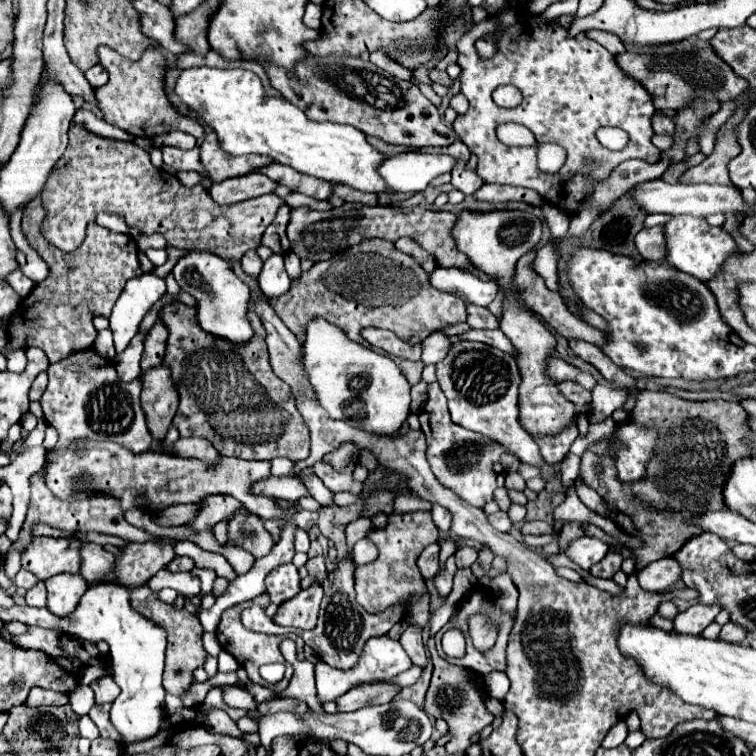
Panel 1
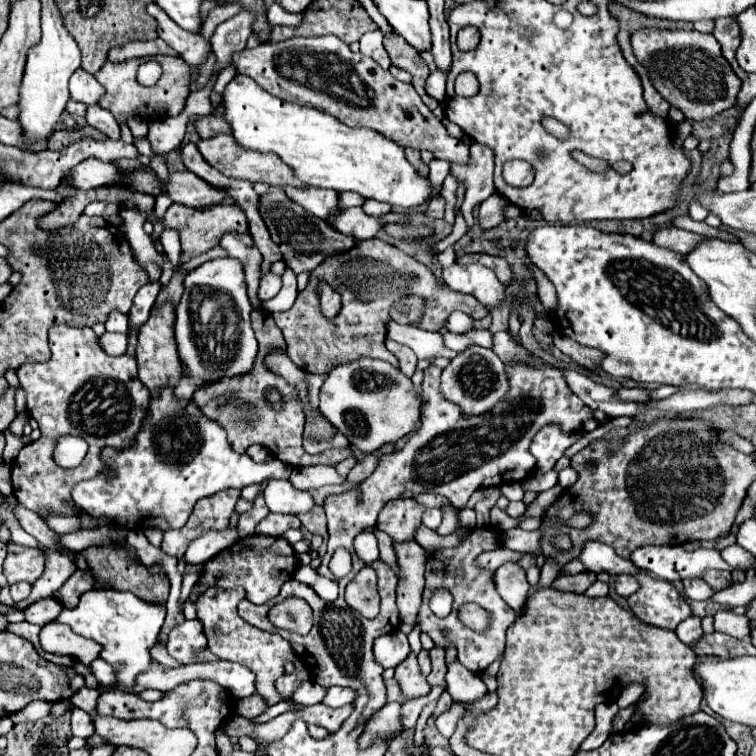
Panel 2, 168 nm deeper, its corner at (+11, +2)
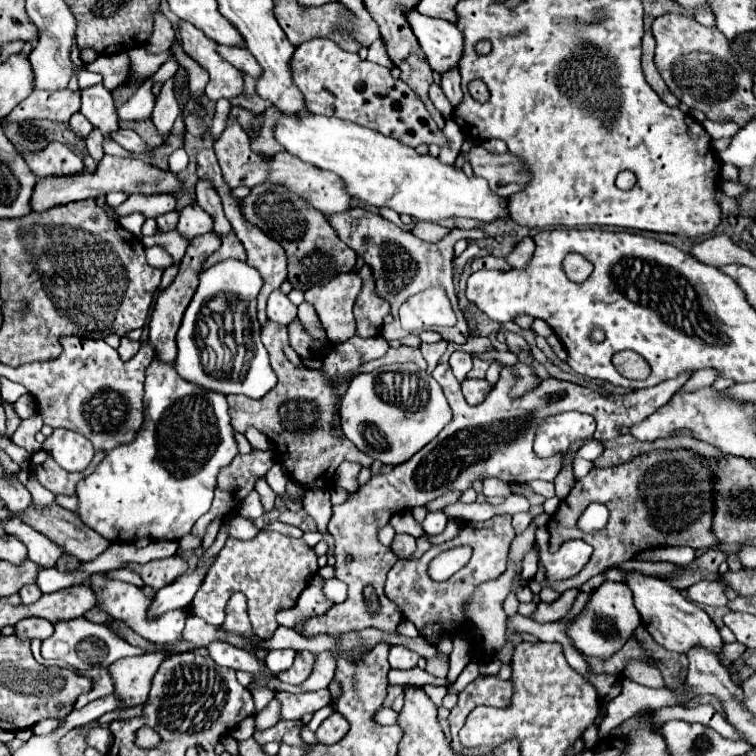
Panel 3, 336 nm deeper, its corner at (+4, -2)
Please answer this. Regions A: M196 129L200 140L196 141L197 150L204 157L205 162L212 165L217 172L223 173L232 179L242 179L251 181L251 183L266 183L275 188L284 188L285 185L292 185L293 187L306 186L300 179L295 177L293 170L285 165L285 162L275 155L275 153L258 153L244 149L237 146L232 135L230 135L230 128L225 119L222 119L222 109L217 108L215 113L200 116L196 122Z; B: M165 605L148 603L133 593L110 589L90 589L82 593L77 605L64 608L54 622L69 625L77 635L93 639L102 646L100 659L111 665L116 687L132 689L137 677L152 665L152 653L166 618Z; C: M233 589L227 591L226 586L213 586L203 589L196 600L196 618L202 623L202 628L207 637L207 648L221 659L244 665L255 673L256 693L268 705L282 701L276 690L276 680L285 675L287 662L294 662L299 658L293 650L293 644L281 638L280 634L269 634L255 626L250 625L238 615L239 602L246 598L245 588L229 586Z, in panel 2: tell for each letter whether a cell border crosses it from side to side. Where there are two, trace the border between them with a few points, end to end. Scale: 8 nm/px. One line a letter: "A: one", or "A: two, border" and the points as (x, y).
A: two, border (229, 134), (218, 133), (200, 138)
B: one
C: one

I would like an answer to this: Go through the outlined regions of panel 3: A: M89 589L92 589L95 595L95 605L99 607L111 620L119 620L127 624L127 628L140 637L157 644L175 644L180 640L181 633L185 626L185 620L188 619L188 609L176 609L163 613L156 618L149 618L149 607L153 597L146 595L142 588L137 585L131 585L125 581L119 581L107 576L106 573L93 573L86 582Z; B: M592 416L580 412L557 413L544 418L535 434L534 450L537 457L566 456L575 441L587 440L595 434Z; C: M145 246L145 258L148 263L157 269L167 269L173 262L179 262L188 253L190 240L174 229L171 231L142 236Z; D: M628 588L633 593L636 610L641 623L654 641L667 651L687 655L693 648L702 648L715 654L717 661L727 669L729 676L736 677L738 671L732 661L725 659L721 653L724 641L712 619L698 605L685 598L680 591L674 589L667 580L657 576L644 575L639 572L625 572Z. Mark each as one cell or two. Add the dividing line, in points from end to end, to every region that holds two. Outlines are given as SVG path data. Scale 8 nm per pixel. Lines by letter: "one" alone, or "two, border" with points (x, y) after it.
A: one
B: one
C: two, border (145, 246), (159, 244), (170, 254), (174, 261)
D: one

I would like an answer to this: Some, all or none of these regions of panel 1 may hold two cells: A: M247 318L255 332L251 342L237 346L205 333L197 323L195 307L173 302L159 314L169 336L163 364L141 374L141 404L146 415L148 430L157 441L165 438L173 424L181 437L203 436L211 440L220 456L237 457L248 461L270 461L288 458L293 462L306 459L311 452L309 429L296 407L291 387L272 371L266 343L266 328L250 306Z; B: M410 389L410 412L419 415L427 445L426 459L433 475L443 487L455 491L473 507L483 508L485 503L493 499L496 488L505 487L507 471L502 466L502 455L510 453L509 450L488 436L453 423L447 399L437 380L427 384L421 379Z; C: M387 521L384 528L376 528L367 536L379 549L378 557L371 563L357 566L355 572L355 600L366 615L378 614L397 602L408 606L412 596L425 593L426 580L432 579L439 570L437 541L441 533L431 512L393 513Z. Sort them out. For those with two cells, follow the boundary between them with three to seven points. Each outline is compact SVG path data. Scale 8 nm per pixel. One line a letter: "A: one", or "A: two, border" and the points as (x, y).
A: two, border (163, 364), (169, 368), (171, 381), (179, 397), (177, 410), (172, 420), (173, 423)
B: two, border (428, 384), (426, 390), (427, 398), (419, 414)
C: two, border (436, 542), (428, 544), (415, 560), (416, 566), (425, 580)

